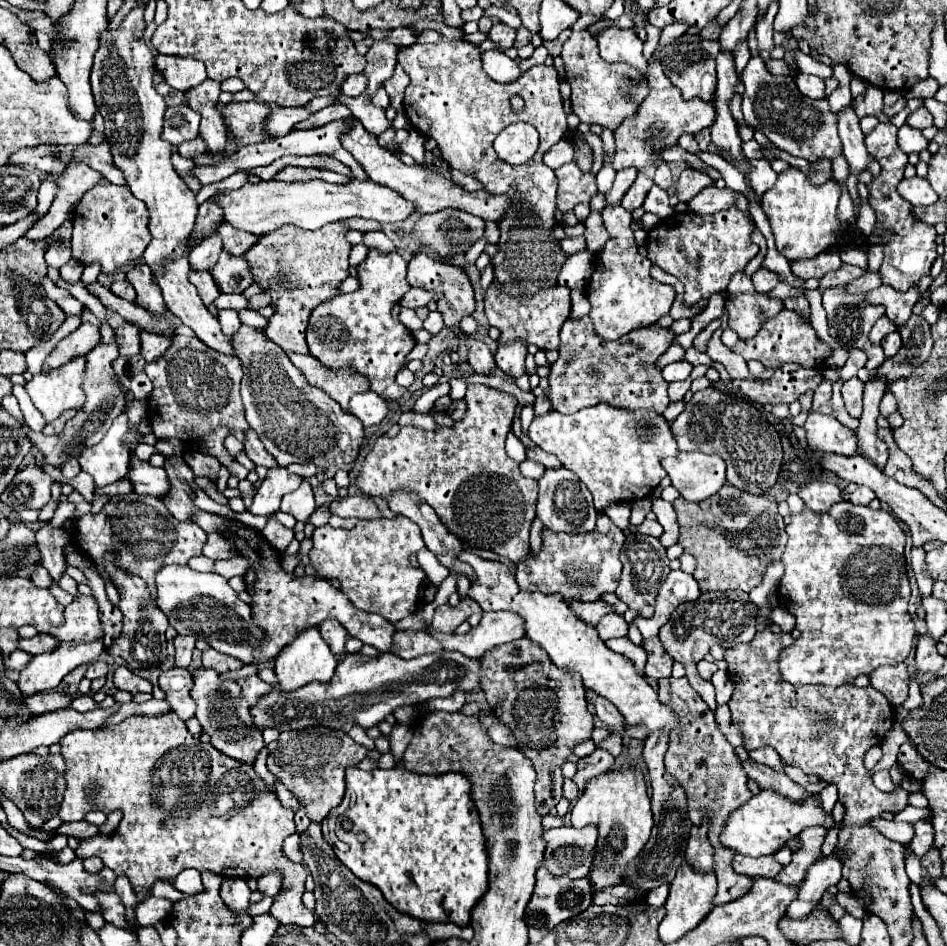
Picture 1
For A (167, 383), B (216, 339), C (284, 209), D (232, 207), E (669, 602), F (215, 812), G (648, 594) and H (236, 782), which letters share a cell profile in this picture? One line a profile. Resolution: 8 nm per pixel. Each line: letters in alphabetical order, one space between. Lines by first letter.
A
B
C D
E
F H
G

